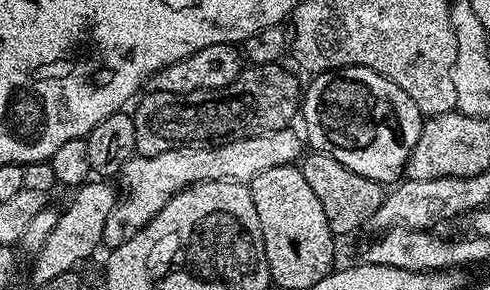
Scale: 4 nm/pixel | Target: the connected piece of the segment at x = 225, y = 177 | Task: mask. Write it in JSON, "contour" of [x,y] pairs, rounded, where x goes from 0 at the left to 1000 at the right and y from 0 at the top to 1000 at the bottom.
{"contour":[[[580,438],[520,472],[496,472],[488,486],[471,486],[445,507],[349,514],[322,534],[273,531],[245,583],[243,621],[247,617],[247,645],[255,662],[249,672],[245,662],[227,721],[227,748],[218,748],[218,776],[210,776],[208,841],[222,859],[251,845],[255,824],[267,821],[276,800],[308,766],[333,721],[333,707],[349,693],[353,672],[394,631],[463,624],[506,638],[522,603],[537,597],[537,583],[588,562],[604,566],[618,534],[618,479],[608,455],[606,466],[598,445]]]}

